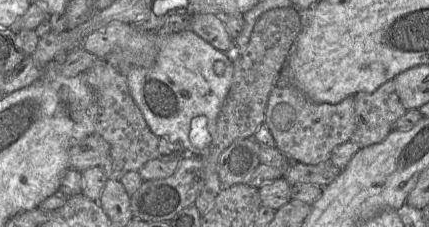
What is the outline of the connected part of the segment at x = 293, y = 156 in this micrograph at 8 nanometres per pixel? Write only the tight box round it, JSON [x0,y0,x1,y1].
[264,69,355,165]

